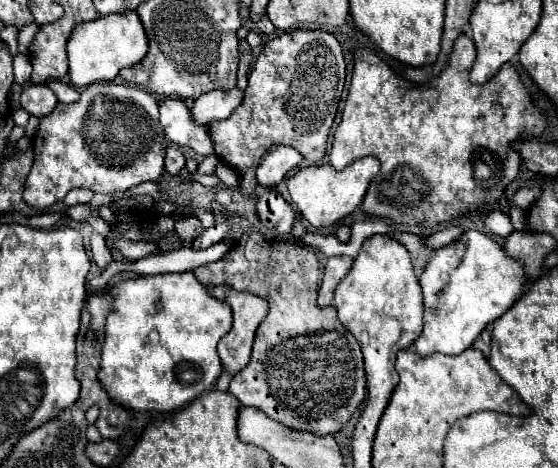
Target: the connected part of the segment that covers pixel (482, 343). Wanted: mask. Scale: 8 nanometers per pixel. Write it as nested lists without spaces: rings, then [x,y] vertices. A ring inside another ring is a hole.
[[[484,329],[480,335],[478,335],[478,339],[474,341],[474,345],[472,347],[476,347],[476,349],[480,349],[486,357],[490,355],[490,331],[488,329]]]

